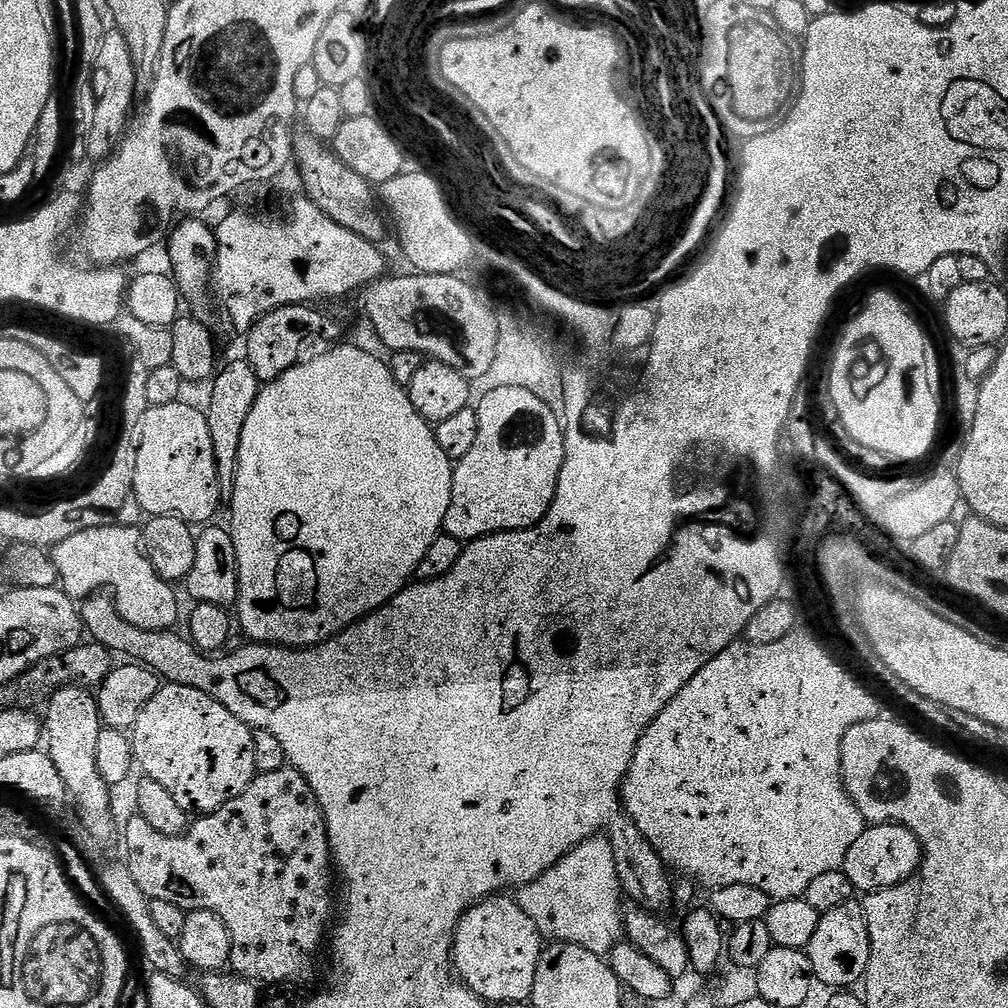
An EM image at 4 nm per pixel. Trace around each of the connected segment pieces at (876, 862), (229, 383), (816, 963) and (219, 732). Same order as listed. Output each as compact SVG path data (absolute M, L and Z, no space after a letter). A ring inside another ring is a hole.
M874 824L865 827L862 838L850 846L846 853L842 871L846 878L855 886L857 893L867 894L870 892L881 892L884 888L893 888L902 882L906 882L920 869L920 859L924 856L924 851L920 849L920 839L912 831L901 824Z
M240 358L217 371L211 381L212 393L208 396L206 415L210 426L210 442L214 442L214 462L218 470L221 501L231 501L236 485L238 470L238 450L242 446L242 426L246 426L246 418L250 418L250 410L254 410L254 402L261 390L261 382L249 366L247 359Z
M854 898L823 913L818 922L818 930L814 930L814 938L810 938L806 951L813 977L832 988L828 990L848 990L853 987L851 984L859 985L870 966L870 930L863 903Z
M165 683L159 692L146 702L130 729L132 754L135 763L147 779L158 782L189 814L205 814L218 810L234 798L241 796L258 775L254 766L253 729L249 728L226 706L190 686Z

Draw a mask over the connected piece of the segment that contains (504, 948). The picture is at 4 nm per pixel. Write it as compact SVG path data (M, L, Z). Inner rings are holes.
M497 894L481 900L479 904L473 904L460 917L456 927L456 936L452 939L452 964L455 975L474 995L479 996L489 1005L503 1006L506 1002L531 1001L534 974L538 970L542 951L542 937L538 926L530 922L530 914L522 910L520 903L515 899L507 900L508 898L507 895Z

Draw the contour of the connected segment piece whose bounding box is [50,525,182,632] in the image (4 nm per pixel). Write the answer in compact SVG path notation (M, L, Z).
M107 525L104 528L87 528L70 538L66 542L57 544L51 549L52 562L57 568L59 587L67 596L71 596L77 602L83 602L89 596L99 593L101 590L110 590L110 595L116 602L116 608L120 611L120 617L130 626L138 626L138 630L150 630L151 632L167 632L175 629L176 623L181 623L180 600L169 581L163 580L154 570L154 566L144 555L142 532L139 527L122 525Z

